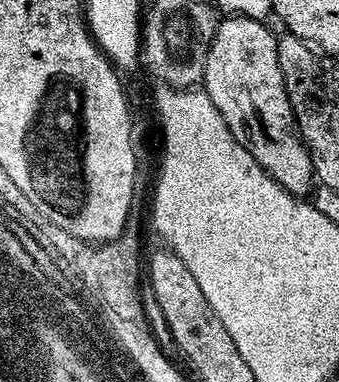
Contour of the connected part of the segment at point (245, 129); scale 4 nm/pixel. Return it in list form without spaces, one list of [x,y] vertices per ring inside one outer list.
[[[227,16],[220,19],[219,28],[211,39],[211,49],[205,62],[205,74],[201,81],[202,87],[207,87],[205,93],[210,107],[216,108],[233,138],[253,154],[256,164],[260,164],[264,172],[270,176],[290,196],[303,198],[312,191],[315,171],[309,150],[304,146],[295,126],[295,115],[285,90],[285,82],[281,74],[279,61],[279,42],[274,34],[270,33],[264,21],[250,20],[244,16]]]

